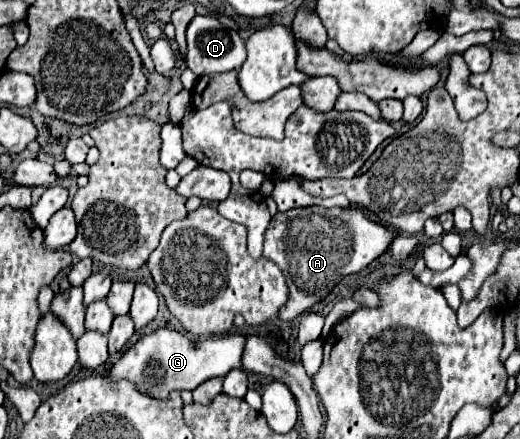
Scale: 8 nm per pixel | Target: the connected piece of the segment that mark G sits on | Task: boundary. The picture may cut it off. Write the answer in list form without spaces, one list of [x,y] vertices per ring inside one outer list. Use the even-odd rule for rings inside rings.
[[[159,328],[153,334],[143,336],[125,352],[123,358],[111,368],[109,378],[129,380],[137,386],[139,392],[151,394],[157,400],[167,400],[169,394],[175,390],[195,390],[209,378],[225,376],[229,370],[241,368],[243,346],[243,334],[225,334],[195,342],[177,330]]]

